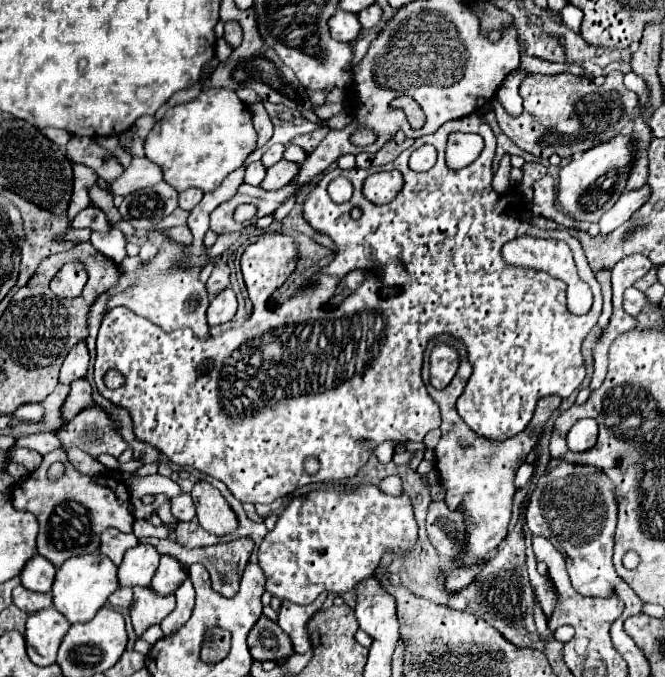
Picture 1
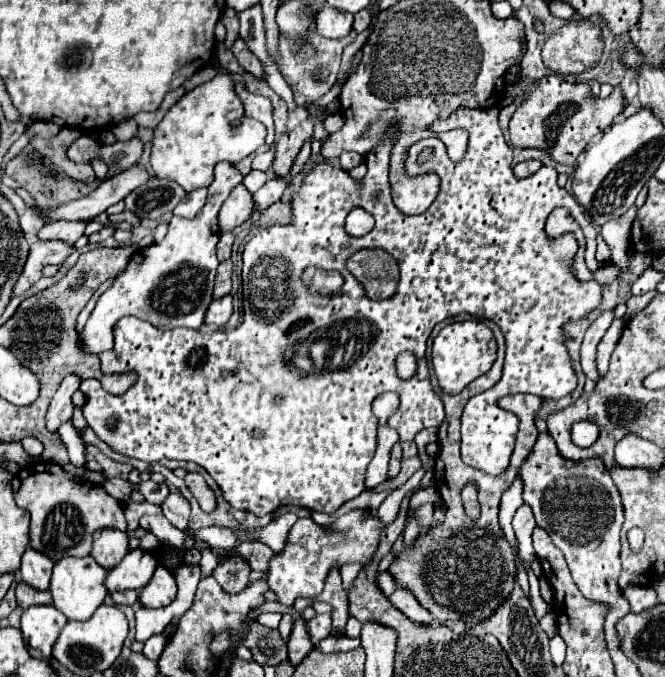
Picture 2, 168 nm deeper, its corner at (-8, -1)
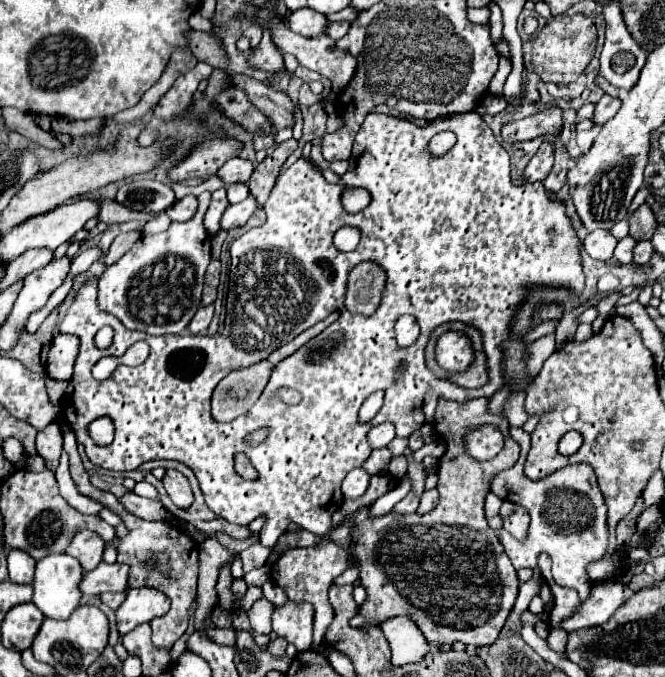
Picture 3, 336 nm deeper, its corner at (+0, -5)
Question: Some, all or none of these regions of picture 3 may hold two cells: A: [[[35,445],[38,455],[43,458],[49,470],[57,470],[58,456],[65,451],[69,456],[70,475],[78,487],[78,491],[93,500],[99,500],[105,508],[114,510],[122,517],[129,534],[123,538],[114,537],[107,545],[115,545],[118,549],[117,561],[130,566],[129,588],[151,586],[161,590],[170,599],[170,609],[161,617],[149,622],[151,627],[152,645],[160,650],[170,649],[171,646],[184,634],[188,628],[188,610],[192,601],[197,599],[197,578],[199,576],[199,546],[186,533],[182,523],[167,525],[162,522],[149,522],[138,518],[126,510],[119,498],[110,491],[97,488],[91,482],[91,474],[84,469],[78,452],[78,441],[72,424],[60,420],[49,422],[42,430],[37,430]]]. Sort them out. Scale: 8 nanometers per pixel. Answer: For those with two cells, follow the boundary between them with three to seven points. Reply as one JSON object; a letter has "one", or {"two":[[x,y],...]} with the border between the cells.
{"A":{"two":[[61,422],[62,436],[63,450]]}}

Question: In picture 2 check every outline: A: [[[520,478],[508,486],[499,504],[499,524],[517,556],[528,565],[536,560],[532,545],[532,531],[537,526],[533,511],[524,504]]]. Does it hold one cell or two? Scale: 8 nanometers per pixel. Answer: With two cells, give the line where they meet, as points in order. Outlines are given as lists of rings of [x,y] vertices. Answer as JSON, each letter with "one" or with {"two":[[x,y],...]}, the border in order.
{"A":{"two":[[523,504],[515,510],[511,520],[516,538],[517,552]]}}

